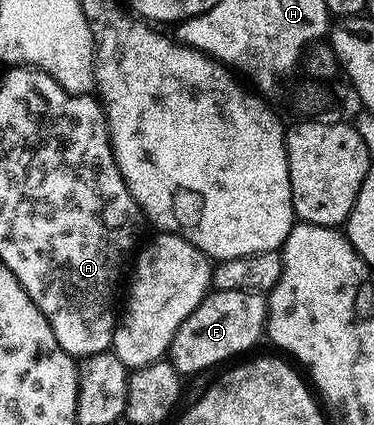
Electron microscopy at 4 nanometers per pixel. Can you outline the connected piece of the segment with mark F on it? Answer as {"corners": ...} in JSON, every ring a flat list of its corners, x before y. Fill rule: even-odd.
{"corners":[[214,290,180,324,170,341,168,360,182,376,206,370,233,354,252,349,258,337,263,337,265,324,266,300,261,293]]}

